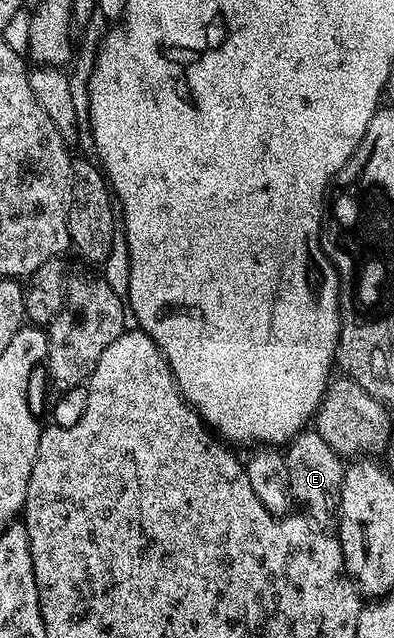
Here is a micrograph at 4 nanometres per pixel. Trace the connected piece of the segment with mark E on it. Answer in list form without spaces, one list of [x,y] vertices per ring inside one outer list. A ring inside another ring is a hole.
[[[306,429],[290,439],[283,454],[287,461],[287,473],[291,477],[291,493],[294,500],[303,506],[304,514],[318,525],[334,522],[341,506],[341,486],[345,476],[346,464],[323,437],[314,429]]]

